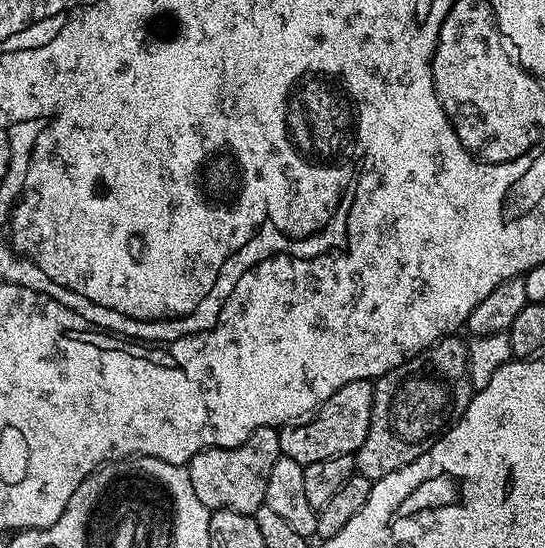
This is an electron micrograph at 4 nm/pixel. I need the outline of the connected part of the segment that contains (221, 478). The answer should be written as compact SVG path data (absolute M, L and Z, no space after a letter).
M259 428L254 434L244 442L232 448L204 448L198 452L190 464L186 465L189 474L189 482L193 482L193 490L197 493L197 498L206 508L212 510L217 508L228 508L248 514L258 513L258 508L264 507L267 499L267 487L273 474L273 468L277 466L282 453L281 442L279 441L279 432L275 428Z

